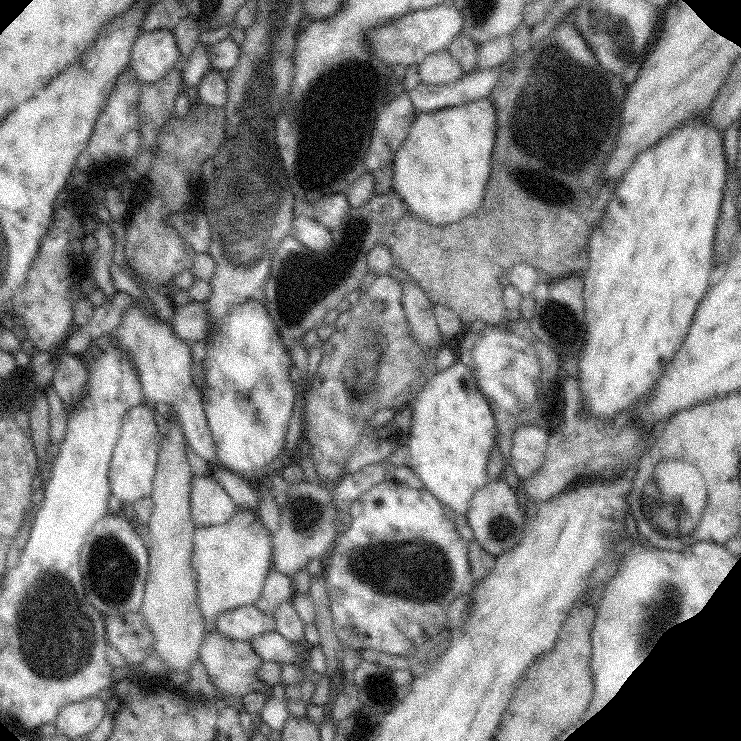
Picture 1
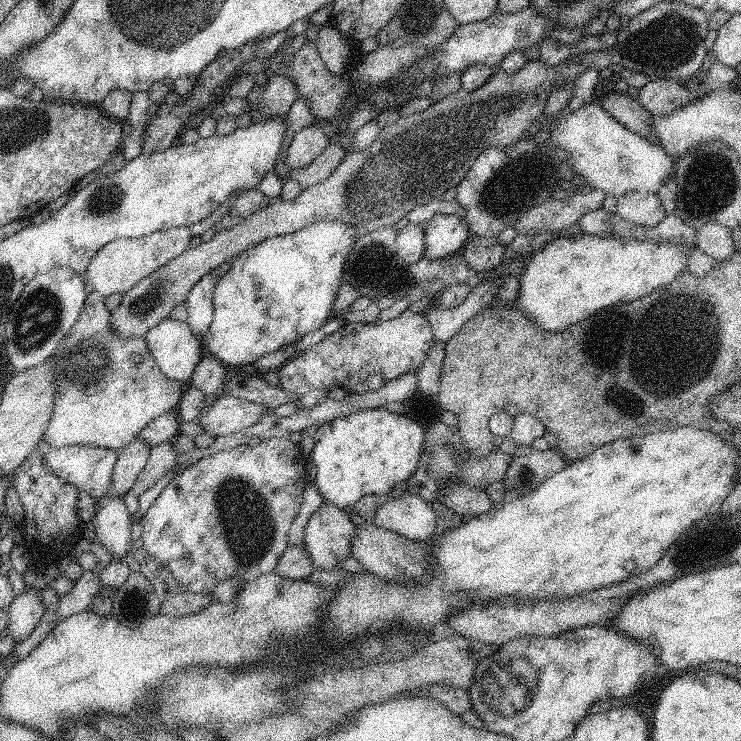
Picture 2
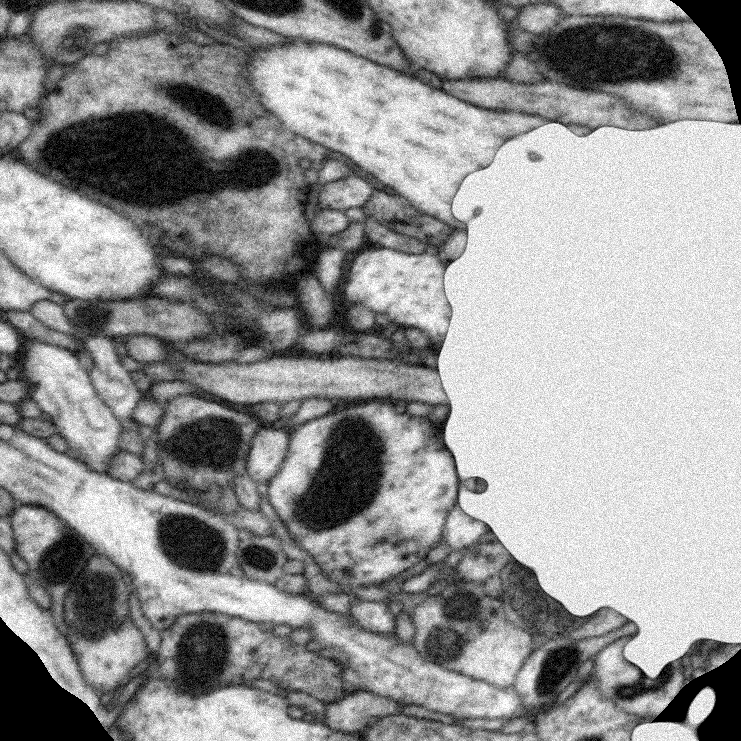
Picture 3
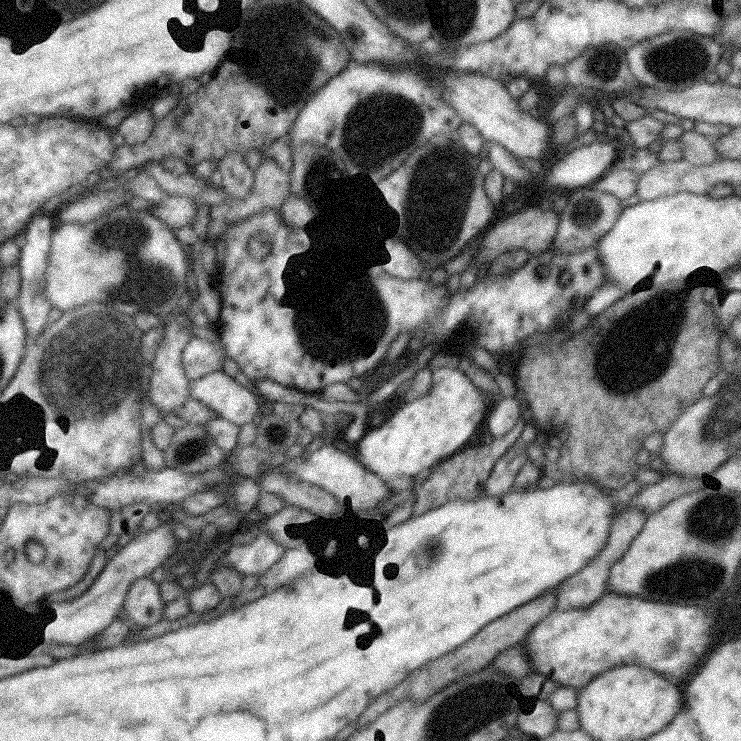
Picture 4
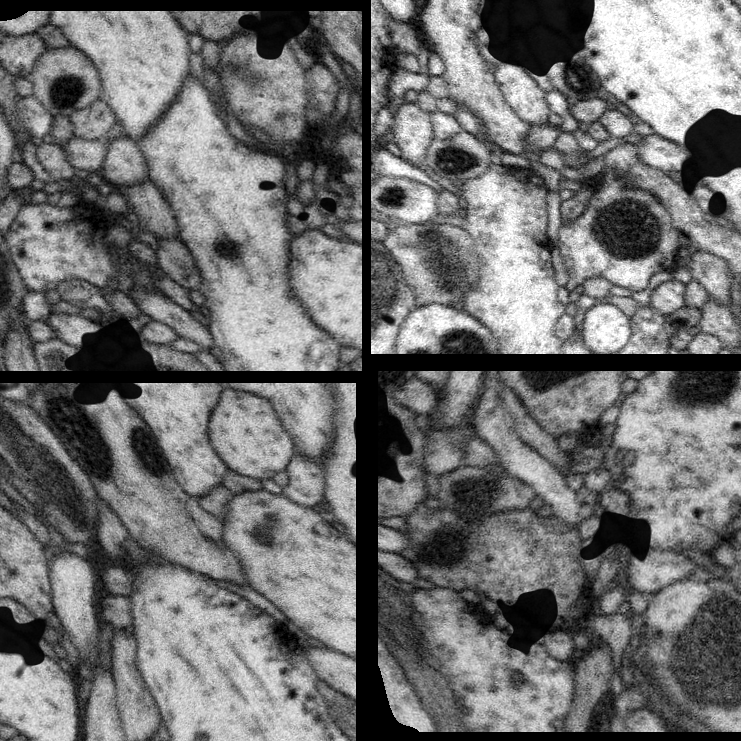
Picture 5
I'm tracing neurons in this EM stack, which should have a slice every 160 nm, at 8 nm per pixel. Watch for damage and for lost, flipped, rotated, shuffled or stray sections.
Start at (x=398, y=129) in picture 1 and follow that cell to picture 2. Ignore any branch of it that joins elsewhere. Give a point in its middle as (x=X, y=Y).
(x=554, y=216)

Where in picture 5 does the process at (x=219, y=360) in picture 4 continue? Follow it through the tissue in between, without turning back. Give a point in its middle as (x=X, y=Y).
(x=411, y=201)

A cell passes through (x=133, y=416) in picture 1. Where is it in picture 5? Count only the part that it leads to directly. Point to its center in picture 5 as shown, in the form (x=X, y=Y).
(x=712, y=654)

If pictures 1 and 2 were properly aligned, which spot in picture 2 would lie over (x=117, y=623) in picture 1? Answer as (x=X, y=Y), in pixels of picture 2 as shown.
(x=9, y=357)

